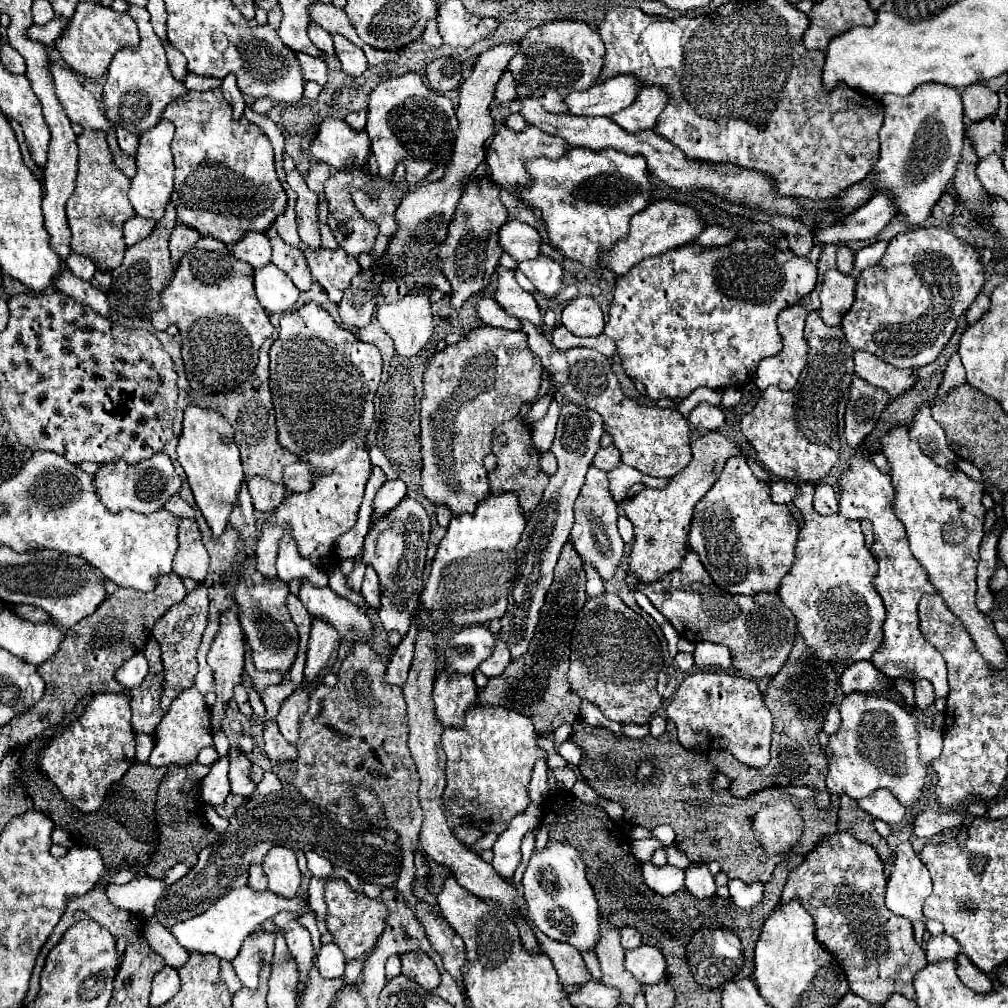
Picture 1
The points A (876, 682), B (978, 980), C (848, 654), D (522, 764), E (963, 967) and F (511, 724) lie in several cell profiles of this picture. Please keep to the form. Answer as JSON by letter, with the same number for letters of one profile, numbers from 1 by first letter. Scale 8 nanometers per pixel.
{"A":1,"B":2,"C":3,"D":4,"E":2,"F":4}

